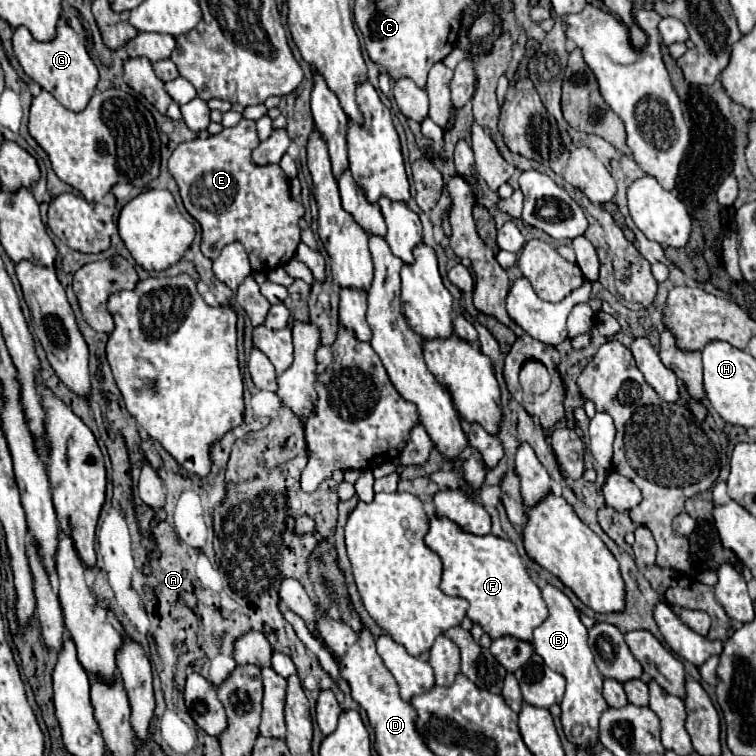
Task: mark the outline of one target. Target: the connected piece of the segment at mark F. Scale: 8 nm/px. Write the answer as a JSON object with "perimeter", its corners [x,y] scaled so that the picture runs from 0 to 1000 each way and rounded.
{"perimeter":[[[571,680],[569,701],[561,717],[582,735],[587,746],[582,780],[593,788],[619,794],[619,817],[627,825],[638,828],[651,847],[677,841],[701,849],[704,833],[725,817],[725,804],[717,794],[714,778],[704,770],[683,722],[675,714],[664,714],[651,706],[616,706],[598,688],[582,688]]]}

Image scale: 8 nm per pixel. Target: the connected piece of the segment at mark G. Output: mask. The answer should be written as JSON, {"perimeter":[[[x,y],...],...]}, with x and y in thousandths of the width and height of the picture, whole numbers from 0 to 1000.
{"perimeter":[[[85,26],[77,29],[74,50],[66,56],[45,53],[40,40],[32,34],[21,37],[16,48],[16,63],[29,93],[40,101],[40,106],[50,108],[58,119],[63,119],[85,143],[98,148],[106,148],[114,143],[130,111],[130,90],[124,87],[111,58],[103,53],[101,42]]]}

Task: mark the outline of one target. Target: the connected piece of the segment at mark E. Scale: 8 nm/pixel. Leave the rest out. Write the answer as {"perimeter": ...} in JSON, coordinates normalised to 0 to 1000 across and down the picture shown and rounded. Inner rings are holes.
{"perimeter":[[[323,156],[315,167],[296,169],[272,185],[241,188],[228,201],[222,225],[238,249],[249,283],[267,299],[267,336],[286,344],[296,325],[317,320],[328,333],[333,357],[354,362],[386,344],[397,320],[394,291],[402,286],[402,270],[386,262],[381,233],[370,220],[333,217],[331,204],[341,190],[339,161]]]}

